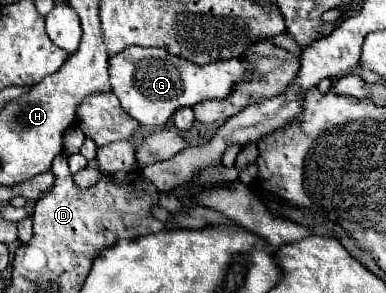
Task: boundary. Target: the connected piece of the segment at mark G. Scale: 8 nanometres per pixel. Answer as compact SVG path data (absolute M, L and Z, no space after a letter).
M129 47L125 53L109 59L109 75L113 93L121 101L121 107L141 125L163 127L169 117L181 107L193 107L207 99L225 99L231 95L239 81L247 81L253 73L239 59L217 61L217 65L189 65L179 57L169 55L165 49L141 49Z

